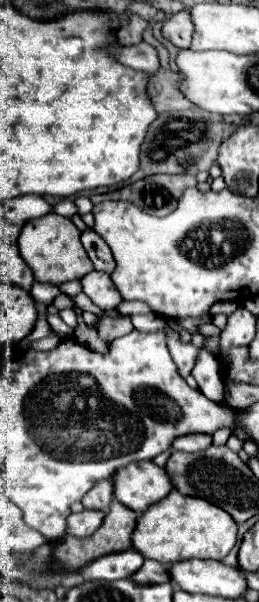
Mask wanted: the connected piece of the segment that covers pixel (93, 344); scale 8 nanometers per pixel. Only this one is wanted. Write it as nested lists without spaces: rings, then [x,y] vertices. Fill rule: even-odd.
[[[75,306],[74,311],[78,317],[78,326],[76,326],[76,330],[74,330],[76,340],[78,340],[80,344],[86,344],[88,348],[92,348],[92,350],[96,350],[96,352],[106,352],[106,350],[108,350],[108,342],[100,340],[98,334],[96,334],[96,330],[90,328],[90,326],[86,326],[86,324],[82,322],[82,310],[79,307]]]

